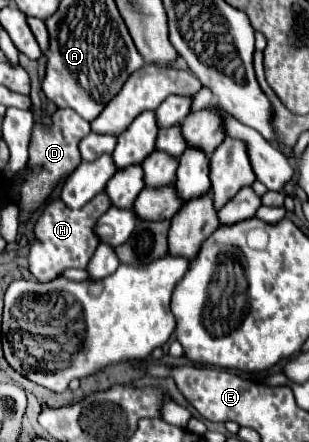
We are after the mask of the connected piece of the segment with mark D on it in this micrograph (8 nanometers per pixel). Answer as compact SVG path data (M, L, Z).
M57 109L53 113L53 125L51 129L43 127L43 125L35 125L33 129L33 137L31 137L31 145L29 145L29 167L33 167L33 171L27 175L27 181L19 187L21 191L21 199L19 199L19 209L21 209L21 215L25 219L29 219L29 215L39 207L43 205L43 201L51 195L53 187L57 185L57 181L61 177L67 177L79 163L81 163L81 157L79 157L79 141L91 133L91 125L77 117L75 111L69 111L69 109Z

